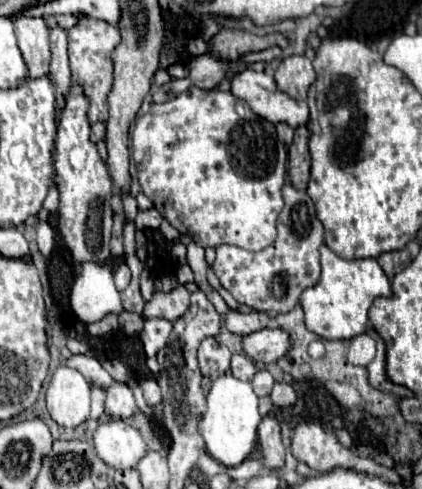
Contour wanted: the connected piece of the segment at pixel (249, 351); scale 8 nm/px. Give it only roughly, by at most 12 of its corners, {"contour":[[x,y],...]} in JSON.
{"contour":[[260,329],[242,339],[258,365],[278,361],[290,349],[282,329]]}

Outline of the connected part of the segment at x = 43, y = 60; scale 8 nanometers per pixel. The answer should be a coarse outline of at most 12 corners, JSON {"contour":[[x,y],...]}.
{"contour":[[20,17],[14,33],[32,81],[48,73],[44,19]]}

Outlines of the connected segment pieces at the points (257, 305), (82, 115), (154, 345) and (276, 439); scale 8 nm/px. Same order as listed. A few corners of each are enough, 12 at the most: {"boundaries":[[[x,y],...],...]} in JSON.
{"boundaries":[[[286,183],[274,243],[218,245],[212,267],[238,303],[292,311],[320,281],[324,225]],[[88,99],[58,119],[58,229],[76,265],[110,261],[112,181]],[[146,317],[140,333],[146,355],[166,345],[172,323]],[[274,413],[262,417],[258,441],[268,467],[284,465],[280,421]]]}

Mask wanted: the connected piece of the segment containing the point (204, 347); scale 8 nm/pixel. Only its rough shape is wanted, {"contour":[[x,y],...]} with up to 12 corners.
{"contour":[[204,339],[198,349],[202,375],[216,379],[228,373],[226,345]]}

